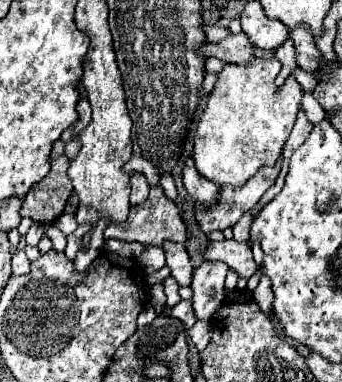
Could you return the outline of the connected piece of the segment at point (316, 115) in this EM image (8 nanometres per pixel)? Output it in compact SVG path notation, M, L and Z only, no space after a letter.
M306 91L304 93L304 99L302 99L302 109L306 113L306 117L316 125L320 123L322 119L326 119L326 111L320 107L320 103L312 97L312 91Z

